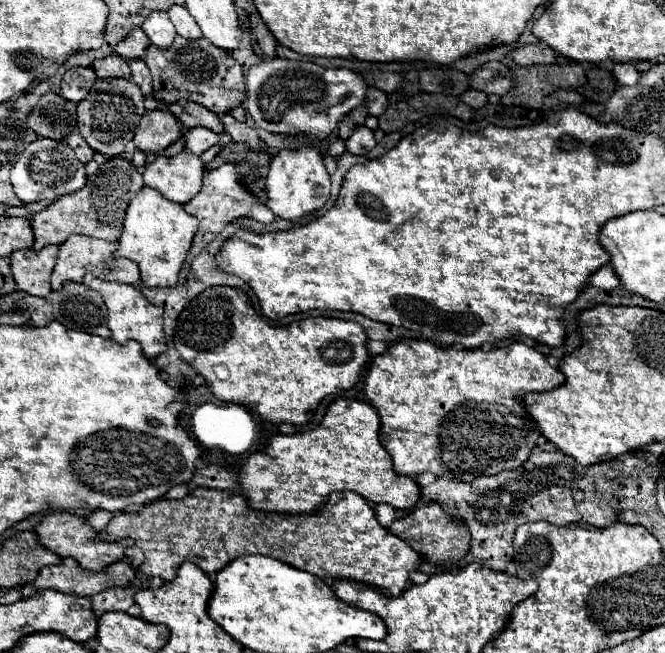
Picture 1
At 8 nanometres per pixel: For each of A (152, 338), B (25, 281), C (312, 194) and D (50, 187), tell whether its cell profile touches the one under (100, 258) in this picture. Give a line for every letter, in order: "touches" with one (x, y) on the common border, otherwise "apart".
A: touches (109, 280)
B: touches (53, 268)
C: apart
D: apart

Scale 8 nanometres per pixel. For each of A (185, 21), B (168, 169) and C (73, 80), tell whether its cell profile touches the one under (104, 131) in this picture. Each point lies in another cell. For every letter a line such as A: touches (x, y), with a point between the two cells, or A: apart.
A: apart
B: apart
C: touches (88, 92)

